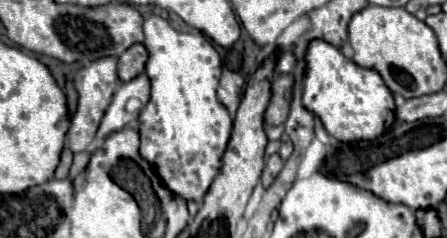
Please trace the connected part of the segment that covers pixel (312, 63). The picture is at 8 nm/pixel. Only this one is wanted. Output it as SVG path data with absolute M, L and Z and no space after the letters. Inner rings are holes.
M312 41L306 51L306 77L302 105L316 113L326 131L344 143L372 141L386 131L388 113L394 109L392 91L384 85L380 73L364 69L326 41Z

